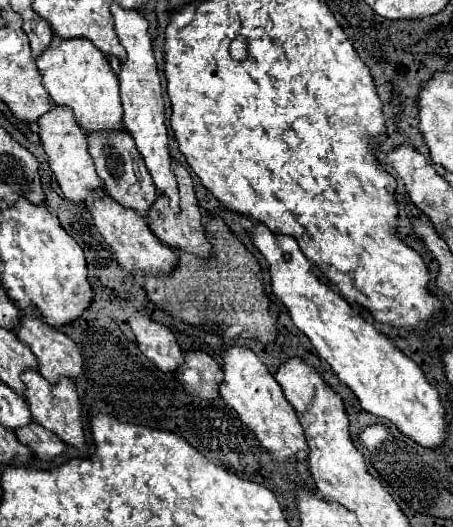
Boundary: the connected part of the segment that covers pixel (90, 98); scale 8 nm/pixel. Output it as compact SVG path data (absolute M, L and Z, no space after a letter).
M87 39L61 41L57 47L49 47L37 59L41 71L41 83L49 91L55 105L69 107L77 119L77 125L85 133L97 131L123 131L123 107L119 99L119 81L103 53Z

